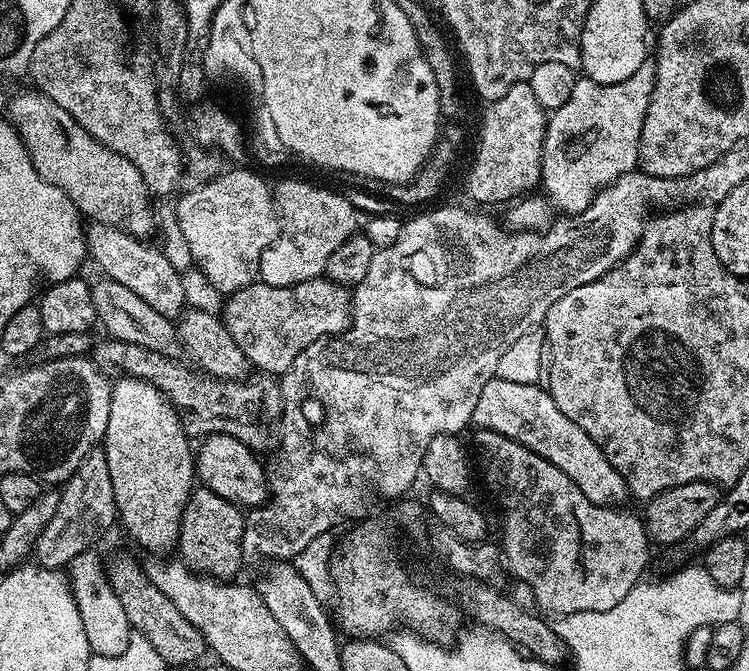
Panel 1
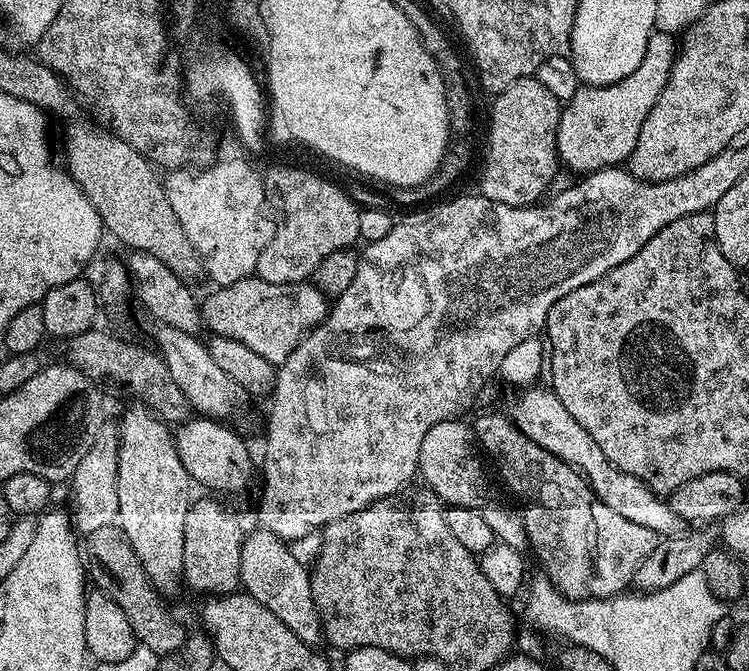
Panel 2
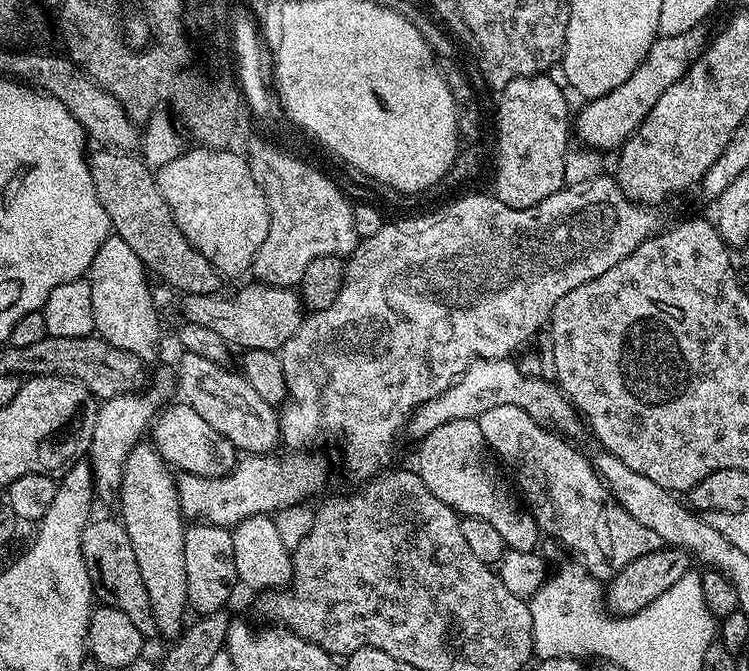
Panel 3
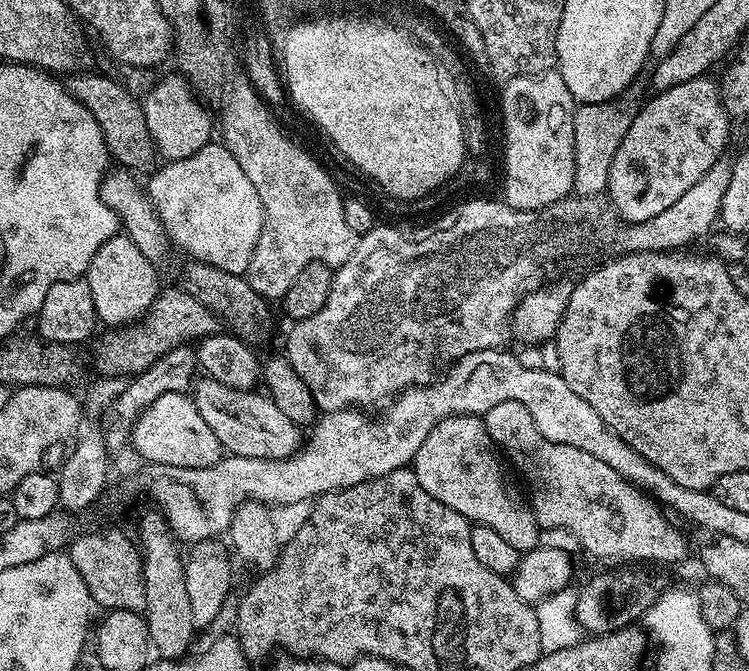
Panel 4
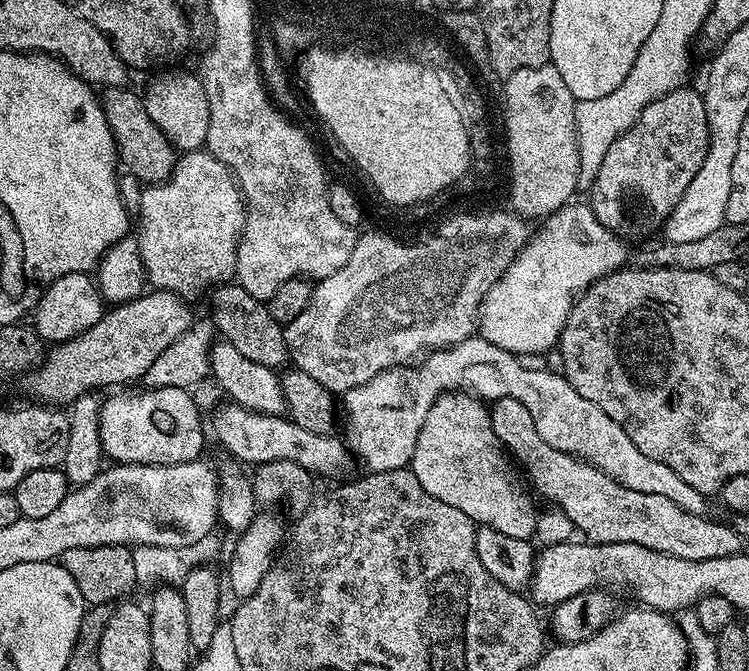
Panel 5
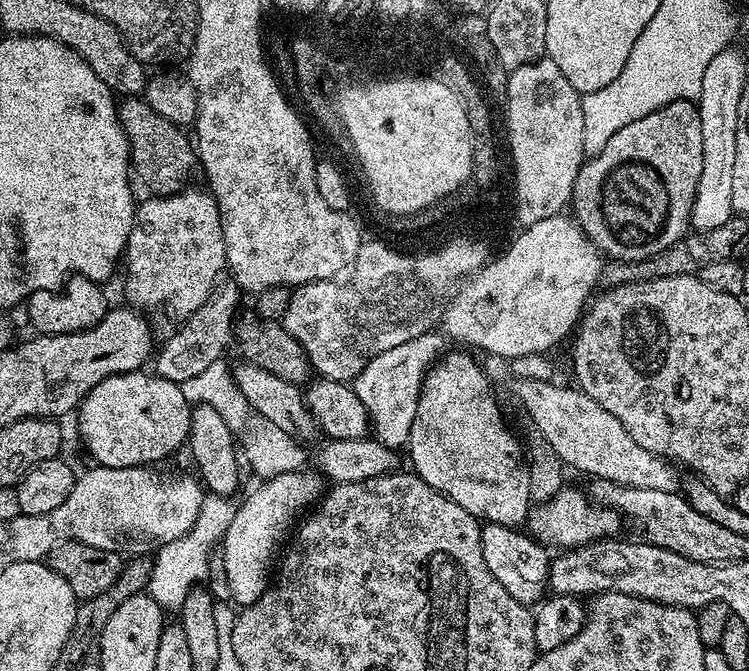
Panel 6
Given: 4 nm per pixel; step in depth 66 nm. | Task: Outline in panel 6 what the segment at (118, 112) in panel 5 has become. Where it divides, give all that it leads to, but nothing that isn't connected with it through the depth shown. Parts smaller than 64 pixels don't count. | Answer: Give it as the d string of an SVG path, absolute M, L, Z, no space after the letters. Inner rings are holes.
M139 96L121 99L118 107L120 125L128 139L128 158L135 179L140 179L154 196L172 196L189 187L191 180L188 179L198 172L193 137L185 129L170 124L168 118L158 114Z

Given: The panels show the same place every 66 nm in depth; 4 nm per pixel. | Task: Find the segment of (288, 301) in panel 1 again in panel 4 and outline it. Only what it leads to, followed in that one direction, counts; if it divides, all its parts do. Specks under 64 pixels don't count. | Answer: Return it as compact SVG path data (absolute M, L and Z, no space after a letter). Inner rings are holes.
M179 286L165 287L145 315L135 323L99 333L100 341L99 336L95 341L96 364L104 371L101 373L108 378L139 376L141 372L154 366L154 362L158 362L158 358L162 358L162 354L166 354L172 348L199 342L204 337L213 336L215 332L221 331L221 328L220 317L215 316L206 306L202 306L198 298L186 294L186 290Z

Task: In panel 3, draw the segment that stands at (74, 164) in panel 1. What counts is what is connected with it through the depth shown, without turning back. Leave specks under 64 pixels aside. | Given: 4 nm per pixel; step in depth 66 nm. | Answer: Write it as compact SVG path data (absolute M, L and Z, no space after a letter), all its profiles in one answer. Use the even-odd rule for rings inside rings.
M96 150L90 156L92 181L98 202L112 223L112 232L138 254L149 273L157 272L167 287L180 294L210 294L221 291L221 277L206 256L182 234L166 198L156 185L153 169L139 155L115 150Z

